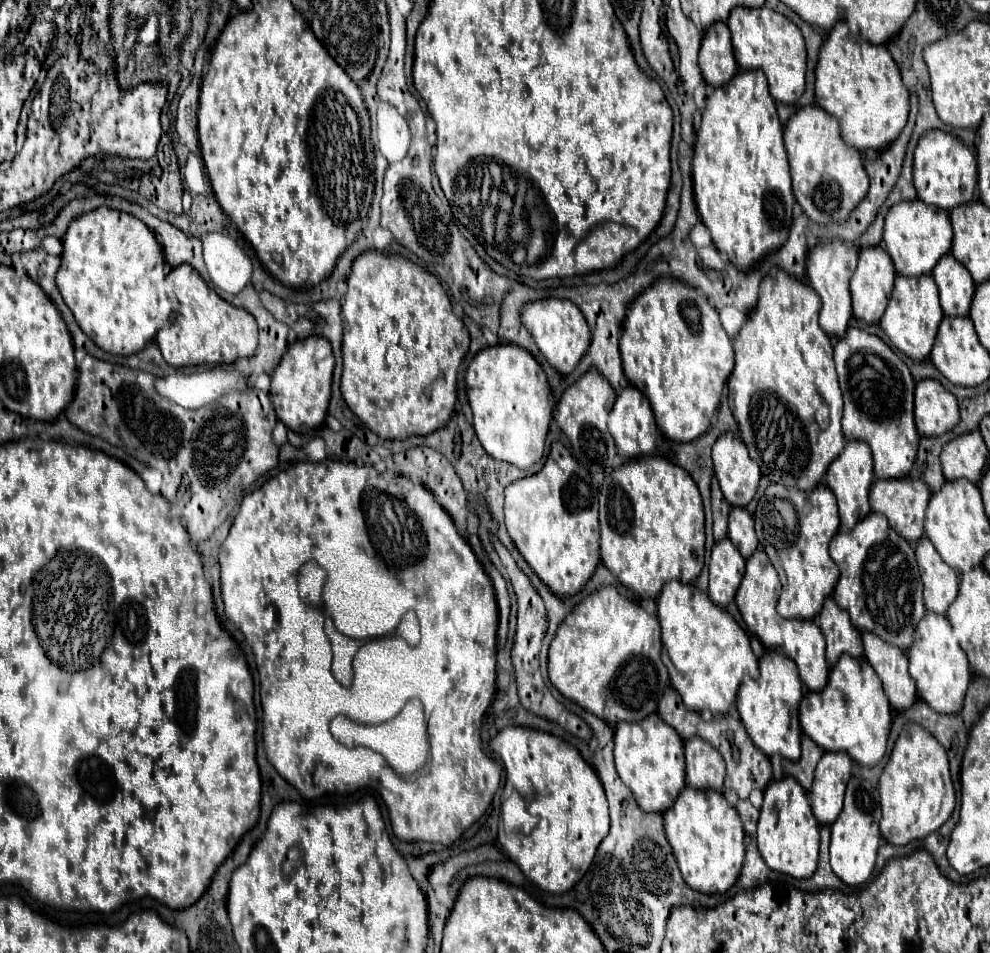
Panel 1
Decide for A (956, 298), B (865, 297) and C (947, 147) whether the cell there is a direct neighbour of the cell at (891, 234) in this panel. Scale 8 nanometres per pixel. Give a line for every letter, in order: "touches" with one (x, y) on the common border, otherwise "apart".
A: touches (937, 262)
B: touches (890, 257)
C: touches (932, 204)

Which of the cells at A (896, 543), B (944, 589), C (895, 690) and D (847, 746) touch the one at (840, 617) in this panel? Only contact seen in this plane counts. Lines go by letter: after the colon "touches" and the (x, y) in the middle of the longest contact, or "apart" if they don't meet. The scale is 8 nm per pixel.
A: touches (848, 613)
B: apart
C: touches (862, 645)
D: touches (849, 656)

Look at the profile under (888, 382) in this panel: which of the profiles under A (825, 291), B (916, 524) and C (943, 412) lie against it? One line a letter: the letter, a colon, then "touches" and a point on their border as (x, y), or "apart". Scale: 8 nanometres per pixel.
A: touches (842, 336)
B: touches (891, 479)
C: touches (913, 411)

